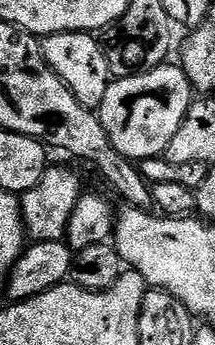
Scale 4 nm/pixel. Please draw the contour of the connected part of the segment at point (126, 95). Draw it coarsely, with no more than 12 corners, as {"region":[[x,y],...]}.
{"region":[[179,65],[113,79],[99,108],[111,145],[164,156],[195,92]]}

